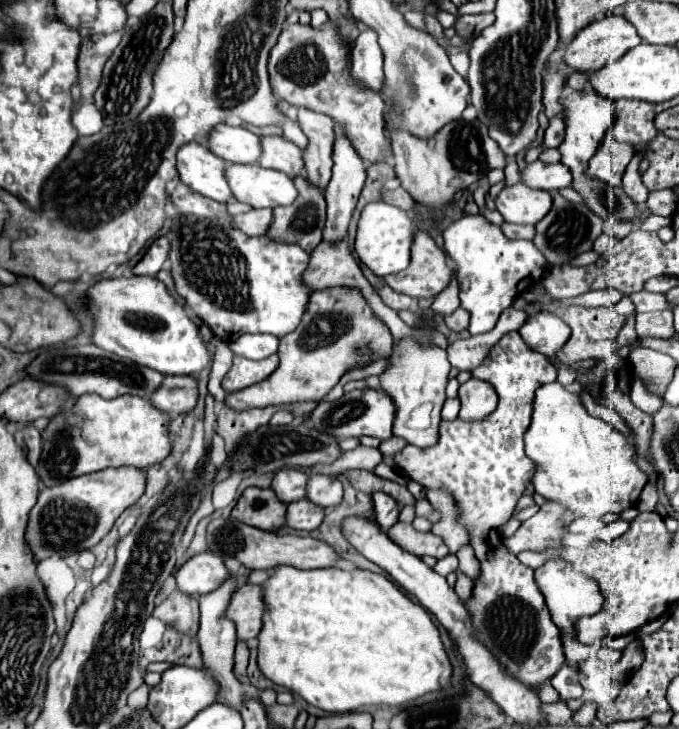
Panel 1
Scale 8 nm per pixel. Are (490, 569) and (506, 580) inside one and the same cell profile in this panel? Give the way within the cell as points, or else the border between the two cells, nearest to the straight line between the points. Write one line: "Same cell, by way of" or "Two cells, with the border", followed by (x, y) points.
Same cell, by way of (506, 578)

